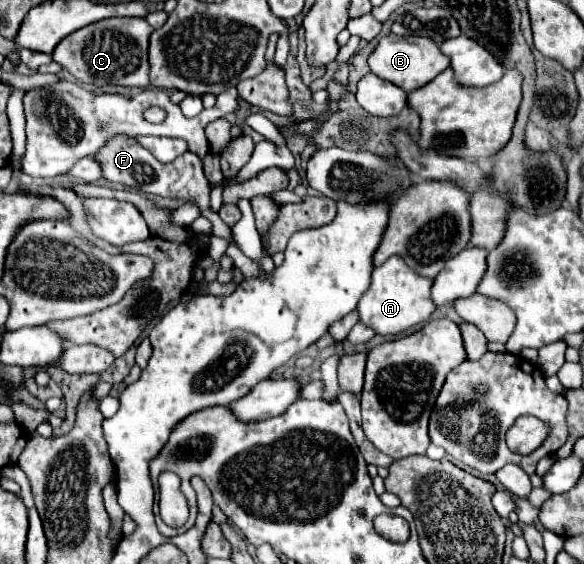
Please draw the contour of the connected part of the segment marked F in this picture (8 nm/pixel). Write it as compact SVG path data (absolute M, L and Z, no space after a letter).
M116 135L94 157L96 157L96 161L100 161L104 179L108 179L112 183L120 183L120 185L126 185L126 187L142 191L142 193L152 193L152 195L160 195L160 197L174 197L174 199L186 199L186 201L198 203L202 215L212 221L214 235L230 239L230 227L216 213L210 211L208 179L204 177L200 157L196 157L194 153L186 151L184 155L176 157L172 163L160 163L152 153L148 153L148 149L138 145L138 141L134 137Z

